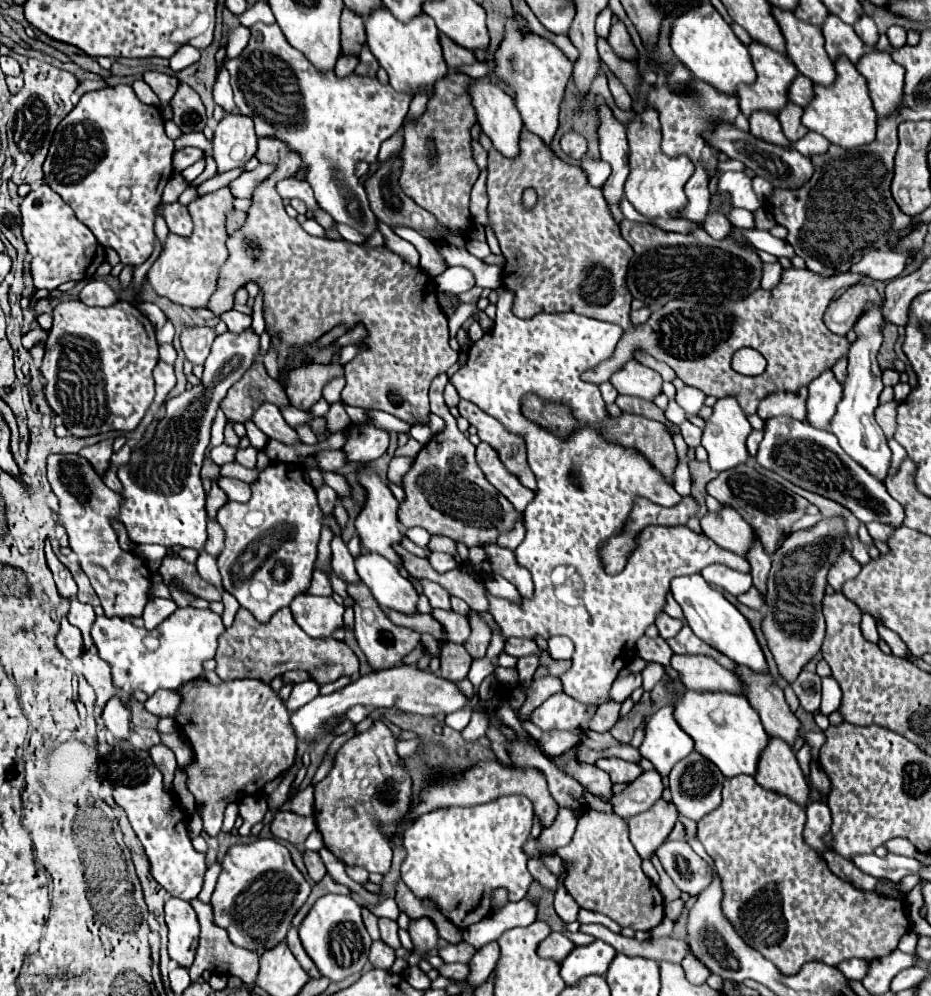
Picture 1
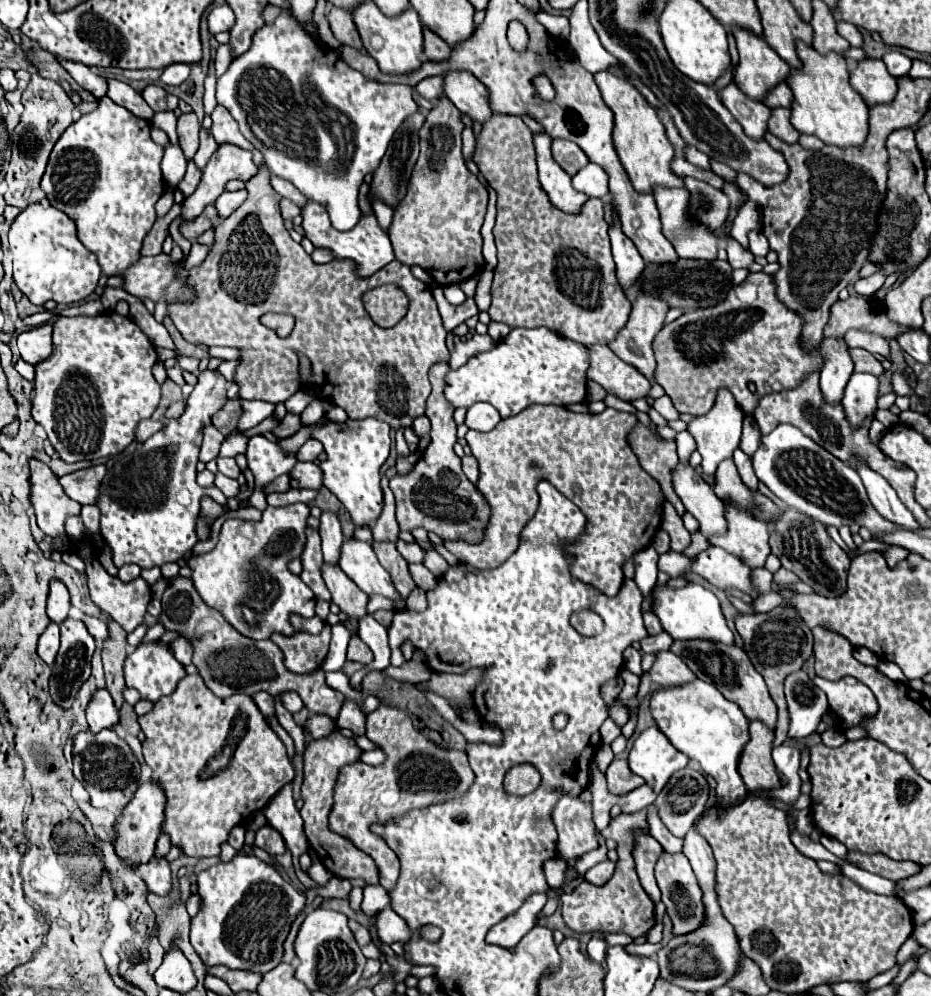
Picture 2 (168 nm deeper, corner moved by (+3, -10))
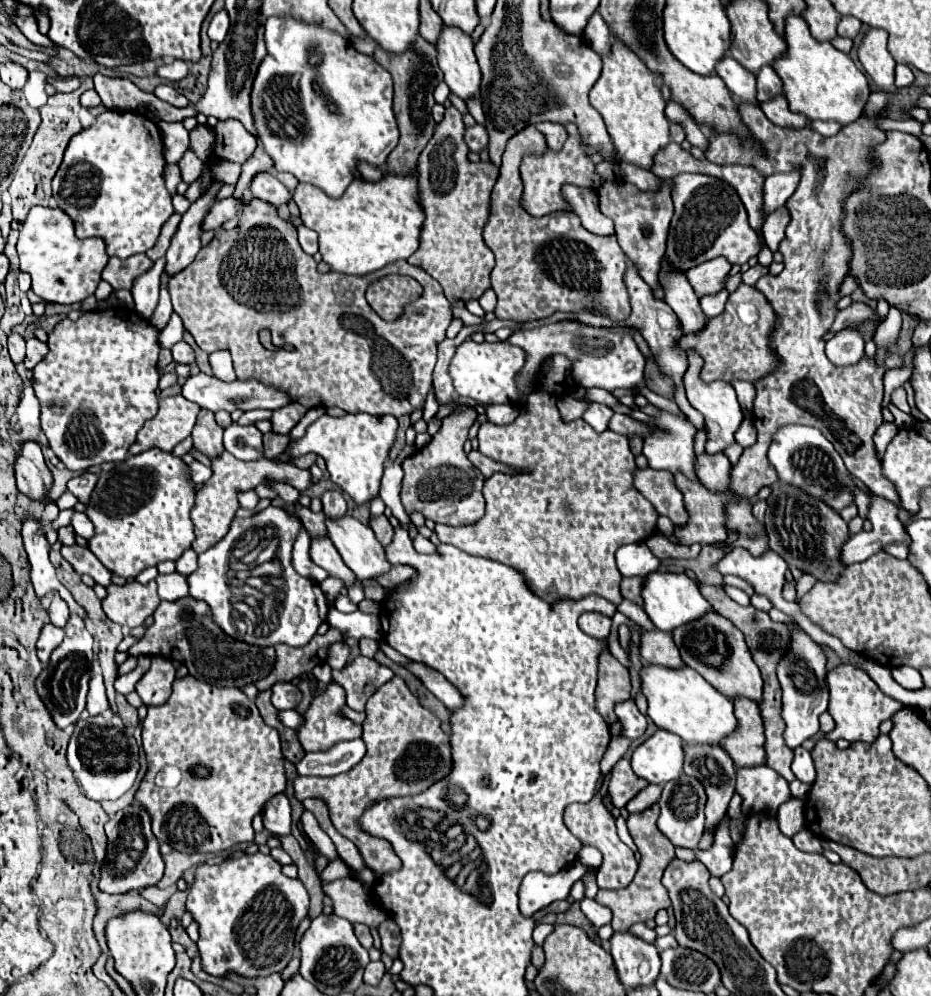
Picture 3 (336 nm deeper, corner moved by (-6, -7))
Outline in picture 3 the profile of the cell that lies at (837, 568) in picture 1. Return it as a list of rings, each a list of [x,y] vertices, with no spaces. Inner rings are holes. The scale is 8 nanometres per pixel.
[[[783,481],[771,485],[771,495],[765,501],[765,531],[769,535],[769,547],[779,553],[787,565],[811,573],[817,581],[835,581],[845,569],[839,561],[839,549],[849,539],[849,529],[841,515],[829,509],[829,505],[823,505],[817,497],[803,493],[803,489],[783,485]]]

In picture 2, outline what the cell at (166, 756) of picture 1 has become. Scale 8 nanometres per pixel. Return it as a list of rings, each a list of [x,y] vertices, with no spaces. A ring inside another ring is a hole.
[[[158,780],[144,782],[136,790],[130,804],[120,812],[118,822],[116,822],[118,836],[114,838],[114,846],[116,846],[116,852],[122,858],[126,858],[130,864],[148,862],[156,850],[156,840],[158,840],[160,830],[162,830],[162,812],[166,810],[166,796],[160,790],[160,784],[156,784],[156,782]]]

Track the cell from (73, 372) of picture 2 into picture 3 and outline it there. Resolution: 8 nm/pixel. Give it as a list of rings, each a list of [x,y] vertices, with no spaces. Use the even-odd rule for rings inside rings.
[[[113,307],[113,309],[97,309],[93,313],[83,313],[77,321],[71,319],[63,319],[55,325],[55,329],[49,333],[49,353],[43,357],[43,361],[39,361],[33,367],[33,391],[41,403],[41,429],[45,431],[47,439],[49,439],[49,447],[53,449],[53,453],[59,457],[59,461],[69,469],[69,471],[85,471],[93,465],[101,465],[101,463],[117,463],[123,461],[127,455],[127,449],[135,443],[135,437],[139,433],[139,429],[143,427],[143,423],[151,417],[155,417],[157,413],[157,383],[159,383],[159,375],[157,375],[157,357],[159,357],[159,331],[155,327],[151,327],[149,321],[145,321],[141,315],[137,315],[133,309],[127,307]]]

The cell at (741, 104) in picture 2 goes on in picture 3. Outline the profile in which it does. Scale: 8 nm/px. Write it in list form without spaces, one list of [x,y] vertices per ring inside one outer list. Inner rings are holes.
[[[727,53],[725,61],[715,67],[715,73],[725,81],[727,89],[731,91],[731,95],[735,99],[749,101],[749,103],[757,105],[757,99],[755,99],[755,75],[747,73],[747,69],[743,69],[743,65],[739,65],[729,53]]]

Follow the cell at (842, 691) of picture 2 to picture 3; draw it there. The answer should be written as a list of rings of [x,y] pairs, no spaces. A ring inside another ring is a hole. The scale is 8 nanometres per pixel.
[[[839,665],[837,669],[829,671],[827,685],[829,685],[829,693],[831,693],[829,713],[835,719],[835,729],[825,735],[825,739],[829,739],[829,741],[847,739],[851,743],[855,743],[855,741],[873,743],[879,735],[879,725],[885,719],[891,719],[893,713],[897,713],[899,709],[905,707],[903,703],[885,695],[865,671],[861,671],[853,665]]]

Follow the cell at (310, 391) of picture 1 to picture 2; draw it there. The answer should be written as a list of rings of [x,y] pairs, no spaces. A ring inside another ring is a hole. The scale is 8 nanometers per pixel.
[[[288,412],[288,414],[282,418],[280,426],[278,426],[278,428],[274,428],[272,432],[274,432],[278,438],[288,438],[288,436],[296,434],[300,428],[302,428],[300,414],[298,414],[298,416],[294,416],[294,414],[290,414],[290,412]]]

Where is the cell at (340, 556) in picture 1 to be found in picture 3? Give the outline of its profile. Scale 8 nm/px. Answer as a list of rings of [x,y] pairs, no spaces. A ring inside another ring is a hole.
[[[325,491],[323,497],[321,497],[321,503],[323,503],[323,513],[329,515],[331,519],[339,519],[347,513],[347,503],[341,495],[341,491]]]

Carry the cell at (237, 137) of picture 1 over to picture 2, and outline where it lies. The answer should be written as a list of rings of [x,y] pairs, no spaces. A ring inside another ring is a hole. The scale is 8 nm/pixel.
[[[220,144],[212,154],[210,162],[202,170],[202,180],[192,196],[184,200],[182,220],[192,220],[202,214],[206,204],[212,204],[222,192],[228,180],[248,180],[256,174],[256,164],[252,162],[252,152],[244,148],[234,148],[234,144]]]

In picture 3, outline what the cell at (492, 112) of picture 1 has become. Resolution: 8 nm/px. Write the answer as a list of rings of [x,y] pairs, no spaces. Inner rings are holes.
[[[443,25],[437,41],[437,61],[451,93],[469,99],[479,91],[481,71],[473,53],[473,41],[461,29]]]

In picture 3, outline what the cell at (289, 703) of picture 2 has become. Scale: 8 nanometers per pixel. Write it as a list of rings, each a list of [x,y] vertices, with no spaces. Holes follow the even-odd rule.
[[[275,683],[271,691],[271,703],[275,705],[275,709],[293,709],[301,699],[301,693],[293,683]]]

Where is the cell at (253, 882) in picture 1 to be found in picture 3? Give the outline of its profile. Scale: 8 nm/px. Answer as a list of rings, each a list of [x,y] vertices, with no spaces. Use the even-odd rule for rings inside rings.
[[[253,853],[253,855],[243,855],[243,857],[237,857],[237,859],[227,859],[219,865],[201,865],[195,869],[195,879],[193,879],[193,885],[189,889],[189,895],[187,895],[187,911],[193,915],[193,921],[197,921],[199,925],[199,941],[197,941],[197,947],[199,947],[199,957],[201,957],[201,969],[213,977],[227,977],[227,973],[235,973],[239,977],[247,977],[247,979],[255,979],[255,977],[267,977],[269,973],[281,973],[287,963],[291,961],[293,957],[293,951],[295,951],[295,931],[299,927],[299,923],[305,919],[307,915],[307,909],[309,909],[309,893],[307,889],[303,887],[303,883],[299,879],[289,879],[281,873],[281,865],[271,857],[271,855],[263,855],[263,853]]]

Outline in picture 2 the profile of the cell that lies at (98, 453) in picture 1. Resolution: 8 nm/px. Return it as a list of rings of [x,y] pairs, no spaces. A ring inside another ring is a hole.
[[[98,464],[62,476],[60,484],[72,500],[80,504],[94,504],[98,500],[98,488],[104,474],[106,474],[106,466]]]

